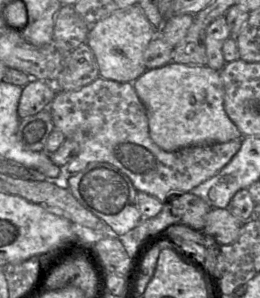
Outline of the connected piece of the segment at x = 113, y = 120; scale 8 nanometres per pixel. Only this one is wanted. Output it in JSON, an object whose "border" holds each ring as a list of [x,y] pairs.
{"border":[[[101,76],[92,83],[75,91],[57,90],[49,108],[55,128],[66,138],[72,138],[80,145],[78,156],[67,164],[67,170],[76,174],[91,162],[106,162],[120,169],[131,180],[137,191],[150,194],[166,203],[171,198],[191,192],[195,187],[215,176],[237,154],[242,139],[226,143],[197,145],[177,151],[165,151],[150,138],[145,106],[139,99],[133,83],[116,82]]]}

